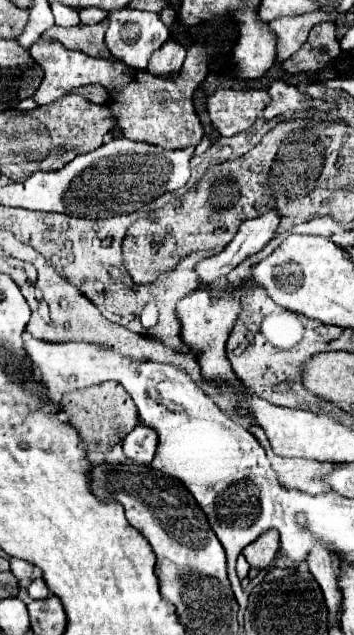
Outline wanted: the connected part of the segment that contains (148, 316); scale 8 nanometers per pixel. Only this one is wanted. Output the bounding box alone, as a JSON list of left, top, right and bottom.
[140,302,158,328]

